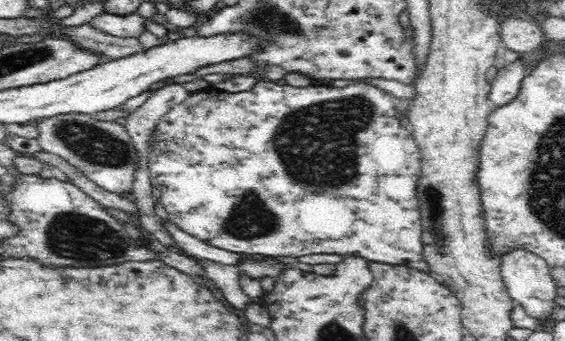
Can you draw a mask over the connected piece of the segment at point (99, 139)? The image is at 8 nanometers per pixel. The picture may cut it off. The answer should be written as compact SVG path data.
M67 113L51 119L41 119L34 123L38 131L38 143L42 149L60 155L71 165L110 192L127 192L135 181L139 153L128 134L126 126L117 122L95 120L94 114Z

